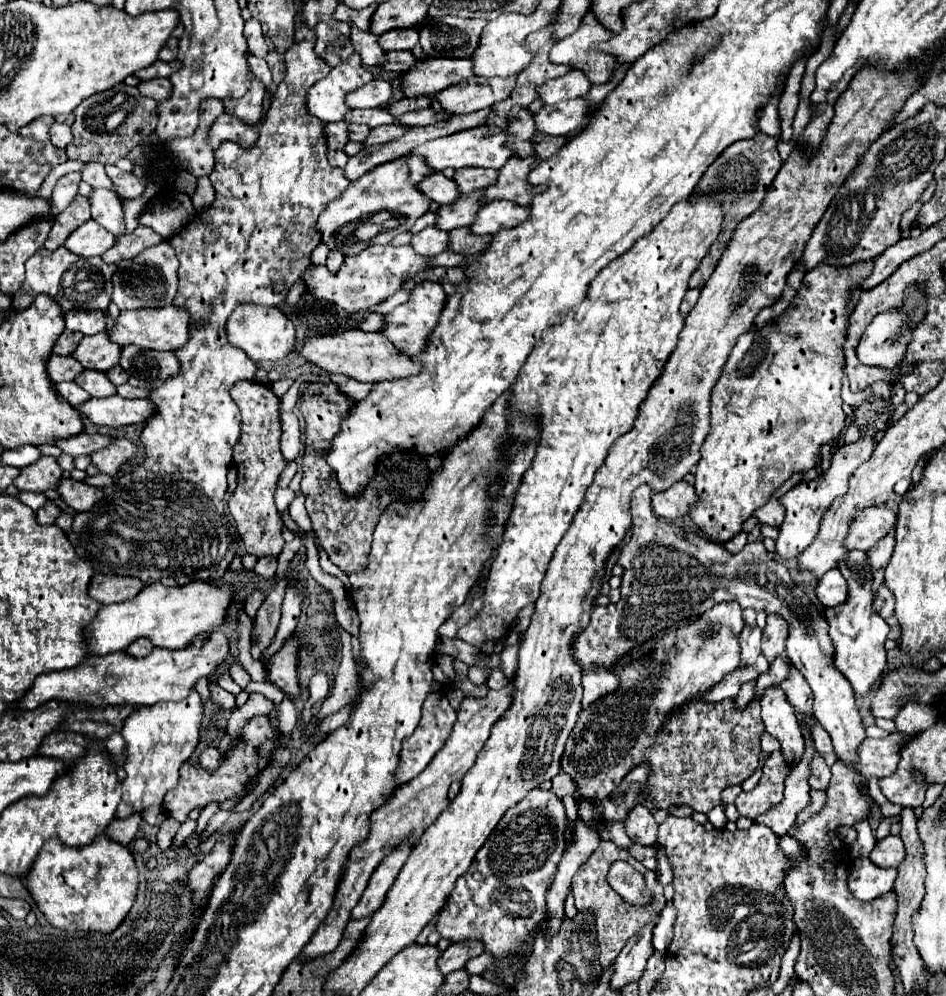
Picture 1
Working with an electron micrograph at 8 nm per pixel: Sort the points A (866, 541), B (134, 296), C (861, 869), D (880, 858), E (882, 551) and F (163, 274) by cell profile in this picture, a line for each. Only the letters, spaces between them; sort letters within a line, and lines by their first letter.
A
B F
C
D
E

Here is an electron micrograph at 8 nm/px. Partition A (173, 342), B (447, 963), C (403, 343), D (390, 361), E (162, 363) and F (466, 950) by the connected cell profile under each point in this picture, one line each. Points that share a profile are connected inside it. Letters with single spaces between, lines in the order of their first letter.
A
B F
C
D
E

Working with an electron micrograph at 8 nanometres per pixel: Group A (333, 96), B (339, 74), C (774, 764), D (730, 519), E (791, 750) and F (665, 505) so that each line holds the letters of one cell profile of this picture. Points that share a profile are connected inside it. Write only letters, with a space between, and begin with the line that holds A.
A B
C
D
E
F

